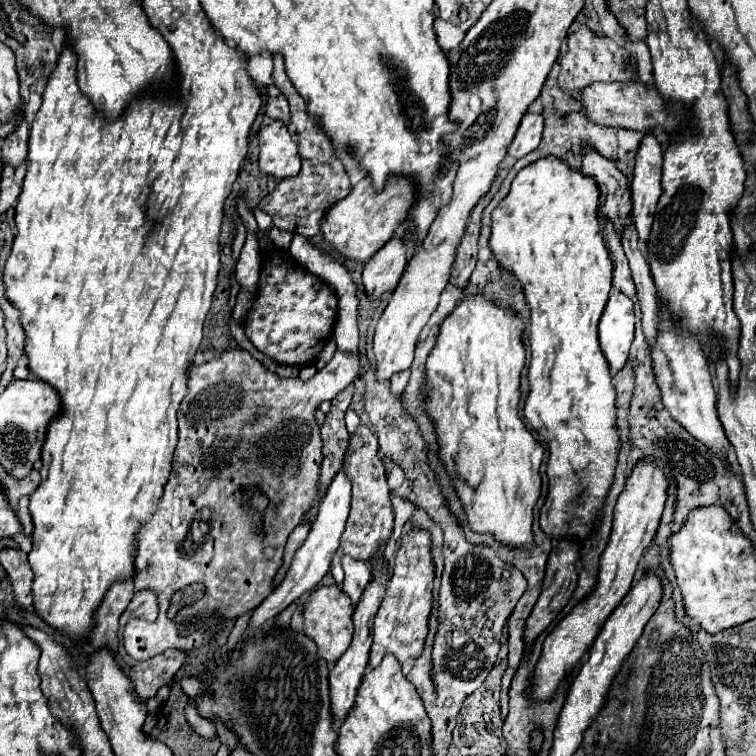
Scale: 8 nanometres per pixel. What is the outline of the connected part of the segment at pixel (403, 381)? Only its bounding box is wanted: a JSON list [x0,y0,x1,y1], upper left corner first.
[390,369,410,394]

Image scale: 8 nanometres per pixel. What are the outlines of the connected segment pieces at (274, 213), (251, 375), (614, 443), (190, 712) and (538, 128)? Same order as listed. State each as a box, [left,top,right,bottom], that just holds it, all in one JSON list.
[[258,54,350,238],[124,350,360,660],[490,156,634,540],[185,704,217,740],[506,114,544,160]]

